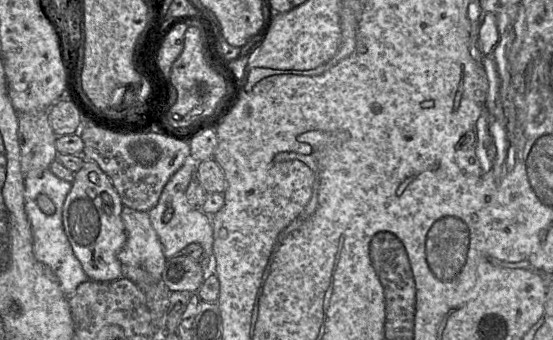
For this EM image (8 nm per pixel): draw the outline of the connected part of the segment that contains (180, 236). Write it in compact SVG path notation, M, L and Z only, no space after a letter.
M187 160L170 178L164 186L157 204L148 211L150 222L160 240L162 251L166 259L179 254L187 245L198 243L203 252L200 264L204 272L204 279L208 273L215 273L215 258L213 254L212 216L202 210L193 208L186 199L187 187L194 175L196 162Z

